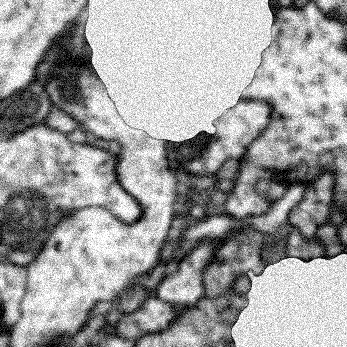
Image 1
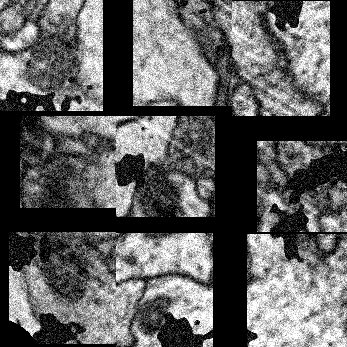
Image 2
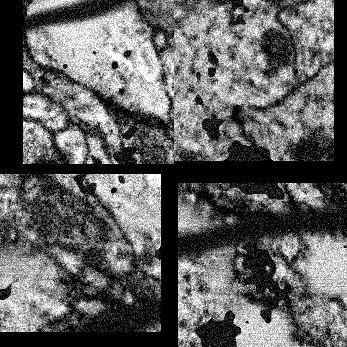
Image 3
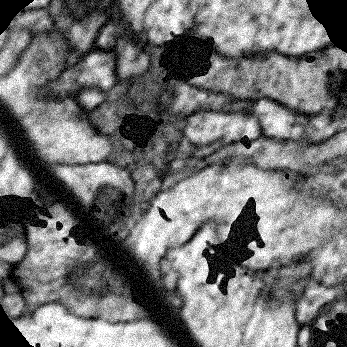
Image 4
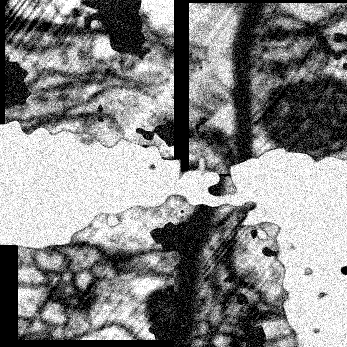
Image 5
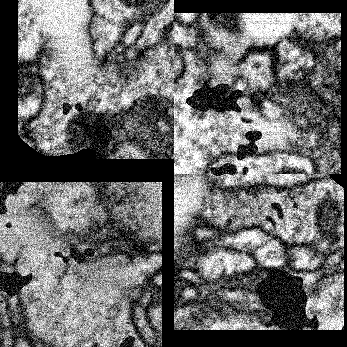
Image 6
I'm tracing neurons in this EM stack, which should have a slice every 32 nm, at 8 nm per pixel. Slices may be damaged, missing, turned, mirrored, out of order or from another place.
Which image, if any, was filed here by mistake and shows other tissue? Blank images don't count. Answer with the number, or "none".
5

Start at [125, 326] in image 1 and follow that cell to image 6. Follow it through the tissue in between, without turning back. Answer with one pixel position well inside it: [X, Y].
[270, 254]

